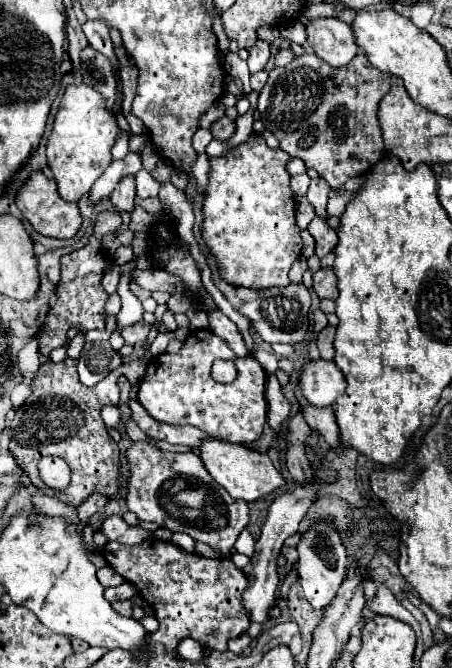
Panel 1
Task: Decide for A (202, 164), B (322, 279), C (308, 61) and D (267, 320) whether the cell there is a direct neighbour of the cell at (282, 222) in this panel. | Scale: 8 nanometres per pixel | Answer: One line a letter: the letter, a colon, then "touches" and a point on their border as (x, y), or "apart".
A: touches (208, 176)
B: apart
C: touches (285, 151)
D: touches (276, 286)

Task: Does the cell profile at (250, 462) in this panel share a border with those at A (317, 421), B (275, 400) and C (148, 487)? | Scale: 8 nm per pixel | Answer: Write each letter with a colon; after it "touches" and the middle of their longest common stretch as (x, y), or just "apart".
A: apart
B: apart
C: touches (218, 483)

